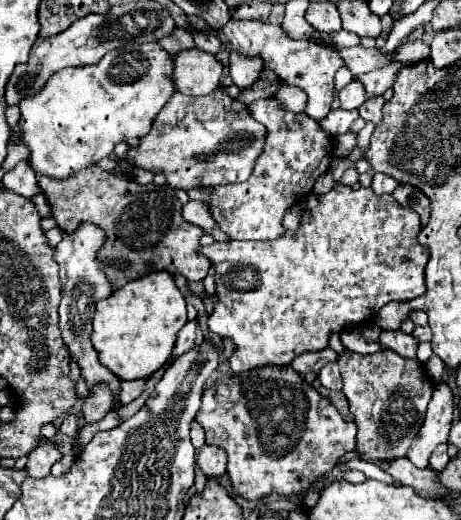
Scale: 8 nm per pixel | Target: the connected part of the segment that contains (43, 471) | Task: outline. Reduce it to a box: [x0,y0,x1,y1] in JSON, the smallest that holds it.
[25,439,61,479]

